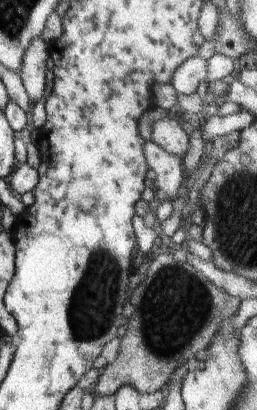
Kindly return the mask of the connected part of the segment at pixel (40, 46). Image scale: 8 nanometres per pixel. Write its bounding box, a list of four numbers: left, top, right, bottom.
[19,37,50,104]

